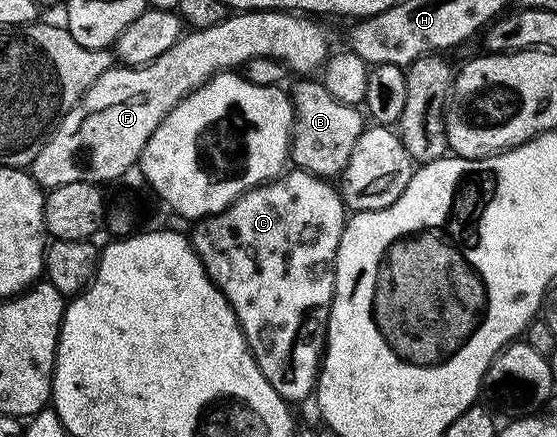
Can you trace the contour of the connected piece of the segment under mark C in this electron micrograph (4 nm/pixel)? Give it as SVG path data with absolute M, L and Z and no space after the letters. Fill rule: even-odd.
M295 168L294 173L290 172L283 172L277 179L267 181L265 185L257 185L255 189L250 189L243 193L241 197L237 197L224 211L199 220L195 224L198 226L194 229L194 237L192 233L192 244L195 253L202 261L204 268L206 268L210 280L226 296L226 301L230 304L231 311L236 315L238 325L242 328L242 334L246 337L246 342L250 345L250 350L254 352L254 358L264 375L264 379L268 379L268 383L272 383L274 390L286 402L295 403L294 401L304 400L309 393L311 396L315 392L318 383L318 370L322 364L322 355L326 344L326 320L330 317L330 304L334 301L334 260L338 254L342 232L346 229L348 210L346 202L342 199L341 192L335 186L333 189L330 186L333 184L327 178L314 177L299 168Z

